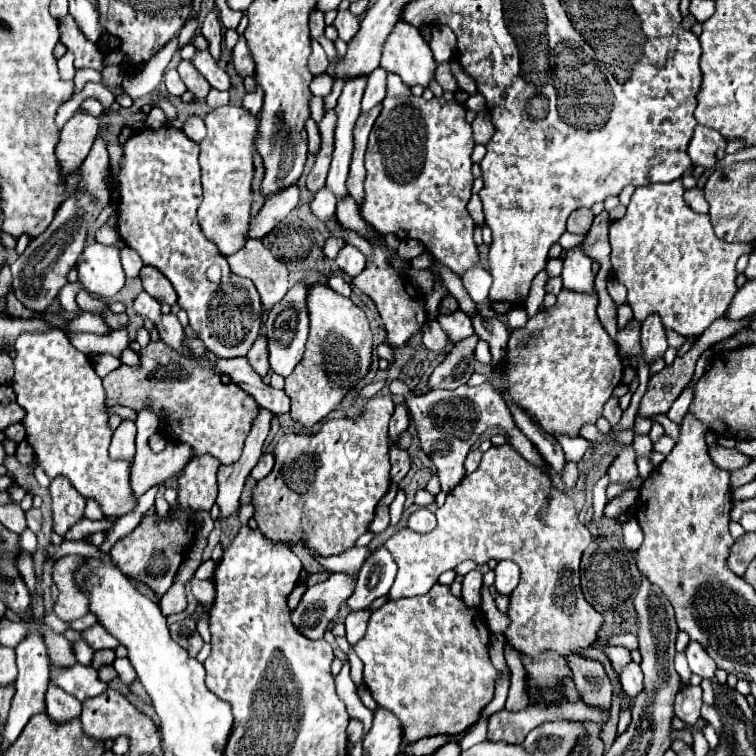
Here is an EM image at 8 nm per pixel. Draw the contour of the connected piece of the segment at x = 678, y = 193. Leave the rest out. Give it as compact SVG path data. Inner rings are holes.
M680 178L668 184L636 188L626 216L610 224L612 270L616 280L620 280L628 290L628 304L632 306L636 320L642 322L648 314L656 312L660 314L664 328L670 328L682 336L700 336L716 318L724 316L724 308L732 302L732 296L738 290L736 260L742 254L750 254L752 244L730 244L716 238L710 218L692 212L682 194L684 186Z

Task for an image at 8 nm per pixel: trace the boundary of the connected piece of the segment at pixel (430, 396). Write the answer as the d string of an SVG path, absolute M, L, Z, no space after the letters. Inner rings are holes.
M480 384L476 388L460 386L456 390L430 390L426 392L426 396L416 396L414 392L408 392L404 396L404 402L408 404L408 412L416 426L420 446L438 470L442 492L448 494L464 478L462 470L464 458L472 448L472 444L488 428L502 428L506 442L512 444L512 448L516 448L516 452L520 452L520 456L524 456L530 464L534 464L546 476L550 476L550 466L538 454L534 444L520 432L520 428L516 428L516 422L512 420L506 400L500 396L500 392L490 388L490 384Z

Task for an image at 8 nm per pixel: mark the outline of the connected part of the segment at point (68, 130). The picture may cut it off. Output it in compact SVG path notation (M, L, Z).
M80 110L62 128L60 140L56 146L62 180L66 180L82 166L82 162L86 160L96 140L96 134L98 134L98 118Z

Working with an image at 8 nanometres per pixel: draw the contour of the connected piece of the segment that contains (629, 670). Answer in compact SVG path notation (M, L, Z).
M630 662L630 664L620 672L620 682L622 682L624 692L626 692L630 698L636 698L636 696L644 690L640 666L638 666L636 662Z

